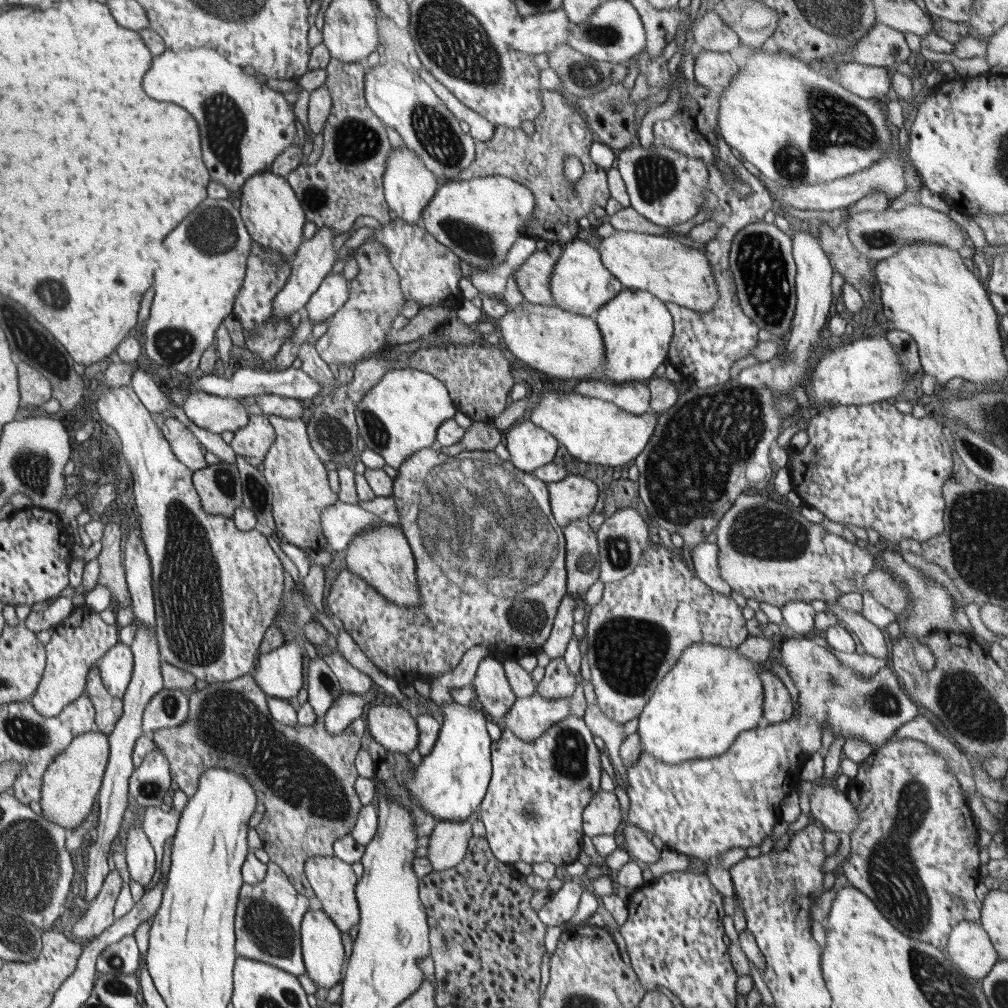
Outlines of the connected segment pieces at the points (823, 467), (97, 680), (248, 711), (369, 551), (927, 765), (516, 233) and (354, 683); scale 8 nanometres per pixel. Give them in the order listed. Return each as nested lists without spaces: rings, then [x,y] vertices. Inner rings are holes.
[[[888,401],[875,402],[875,404],[866,405],[834,405],[822,407],[819,409],[817,415],[813,416],[806,428],[809,436],[809,441],[802,450],[792,450],[790,453],[789,463],[791,467],[788,468],[789,475],[792,481],[793,491],[800,496],[803,504],[810,505],[816,510],[820,510],[825,518],[832,520],[832,522],[839,522],[840,524],[848,526],[859,526],[860,528],[872,528],[878,534],[888,540],[886,544],[890,544],[894,548],[896,544],[900,544],[904,538],[912,538],[920,542],[926,542],[934,536],[938,536],[943,532],[944,524],[944,497],[942,497],[942,487],[944,483],[952,476],[952,445],[949,441],[949,434],[945,433],[948,427],[937,420],[936,417],[929,415],[923,418],[916,418],[912,414],[904,414],[898,411],[892,403]]]
[[[97,666],[89,670],[85,694],[93,700],[94,707],[97,708],[98,731],[109,735],[114,730],[116,722],[122,717],[123,700],[108,694],[108,690],[102,684],[100,669]]]
[[[246,674],[245,677],[238,678],[231,682],[214,682],[208,684],[203,690],[193,689],[189,692],[188,698],[188,719],[184,721],[184,724],[178,727],[162,728],[155,730],[151,736],[153,742],[162,749],[166,754],[166,759],[169,760],[171,771],[173,773],[173,779],[178,788],[185,792],[188,797],[194,796],[197,792],[197,786],[199,785],[200,778],[204,774],[206,769],[219,769],[225,768],[235,773],[244,775],[251,783],[253,783],[254,790],[257,790],[257,797],[260,804],[266,806],[262,821],[256,826],[256,833],[259,834],[261,841],[263,842],[265,851],[269,854],[270,861],[274,864],[278,864],[280,868],[285,872],[290,882],[294,884],[294,888],[303,894],[306,898],[313,898],[315,892],[311,888],[310,881],[307,880],[305,875],[305,862],[314,856],[334,856],[334,841],[351,834],[354,827],[356,827],[356,820],[358,819],[358,812],[361,811],[363,804],[358,798],[355,791],[355,782],[359,777],[357,768],[355,767],[356,756],[362,748],[362,738],[366,734],[366,720],[364,718],[356,718],[356,721],[350,724],[350,727],[343,730],[340,734],[330,734],[326,727],[324,727],[323,718],[316,718],[316,722],[313,726],[300,726],[296,724],[294,727],[285,726],[280,722],[277,722],[272,718],[270,710],[267,707],[266,692],[258,686],[258,682],[254,682],[252,674]]]
[[[400,525],[371,526],[357,534],[346,550],[348,569],[364,579],[384,598],[398,606],[421,606],[421,596],[415,574],[415,558]]]
[[[913,740],[889,741],[887,745],[880,748],[872,757],[866,761],[858,763],[858,774],[852,780],[842,780],[843,790],[846,792],[848,800],[856,807],[858,812],[858,827],[850,834],[852,844],[852,854],[848,861],[844,861],[840,866],[840,872],[846,876],[849,884],[861,890],[884,915],[884,918],[910,938],[930,943],[938,948],[945,949],[950,936],[950,931],[962,921],[975,923],[981,922],[981,908],[983,902],[976,897],[976,885],[980,881],[979,867],[981,865],[980,849],[978,834],[979,829],[974,827],[972,818],[971,804],[967,803],[960,781],[956,773],[948,766],[946,758],[942,758],[932,746],[924,742]],[[955,898],[961,898],[961,903],[956,904]]]
[[[500,175],[471,177],[470,180],[449,179],[448,183],[438,187],[430,205],[422,211],[421,225],[438,240],[439,244],[453,250],[458,258],[468,263],[472,269],[492,271],[494,267],[506,261],[506,255],[512,250],[518,238],[526,236],[522,227],[532,221],[534,194],[532,191],[508,177]]]
[[[320,655],[330,666],[344,693],[366,695],[370,692],[373,681],[364,672],[352,666],[342,655]]]

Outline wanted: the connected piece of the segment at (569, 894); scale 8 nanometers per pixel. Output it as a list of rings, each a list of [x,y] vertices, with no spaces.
[[[572,880],[564,882],[562,887],[554,892],[554,896],[538,912],[540,920],[546,926],[559,927],[577,913],[580,897],[584,891],[582,881]]]

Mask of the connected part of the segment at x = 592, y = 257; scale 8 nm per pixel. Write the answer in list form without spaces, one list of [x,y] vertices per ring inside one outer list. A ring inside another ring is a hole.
[[[575,239],[566,244],[550,277],[551,293],[556,306],[590,317],[621,292],[623,284],[606,270],[606,266],[600,262],[600,255],[599,250],[586,241]]]

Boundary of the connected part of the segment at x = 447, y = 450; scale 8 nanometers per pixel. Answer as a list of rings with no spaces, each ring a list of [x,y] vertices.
[[[473,422],[465,430],[460,442],[452,446],[440,447],[440,451],[449,457],[466,450],[493,451],[496,445],[503,440],[504,433],[499,431],[492,422]]]

